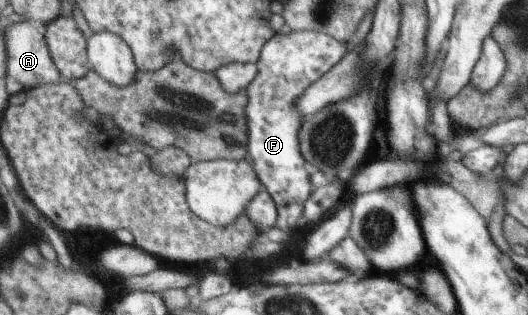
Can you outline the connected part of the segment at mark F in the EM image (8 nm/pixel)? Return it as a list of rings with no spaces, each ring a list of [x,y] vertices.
[[[291,31],[289,34],[278,34],[277,37],[267,43],[262,50],[262,57],[257,64],[257,74],[254,80],[248,85],[248,106],[246,110],[248,125],[250,126],[250,157],[253,169],[263,181],[263,186],[274,199],[278,207],[277,228],[285,230],[307,224],[307,217],[304,215],[304,206],[311,194],[311,182],[309,174],[305,170],[305,159],[300,146],[300,130],[303,128],[305,117],[298,109],[296,99],[301,97],[309,86],[321,81],[321,76],[329,72],[343,56],[345,56],[346,43],[325,34],[321,31]]]

